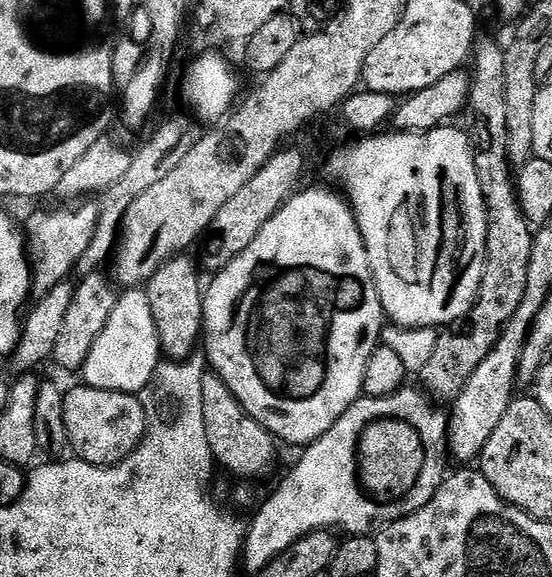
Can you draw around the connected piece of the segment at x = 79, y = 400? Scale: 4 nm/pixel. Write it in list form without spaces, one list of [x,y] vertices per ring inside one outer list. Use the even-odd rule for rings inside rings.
[[[78,385],[65,391],[63,421],[67,421],[69,447],[76,458],[96,467],[124,463],[145,435],[145,410],[136,394]]]

